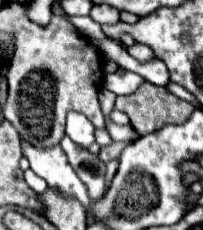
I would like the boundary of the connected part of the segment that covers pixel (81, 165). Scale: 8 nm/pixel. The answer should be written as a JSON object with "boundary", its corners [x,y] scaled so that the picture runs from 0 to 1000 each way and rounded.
{"boundary":[[[330,587],[300,604],[300,639],[310,639],[350,726],[389,761],[389,778],[429,804],[429,839],[438,839],[448,874],[478,874],[517,822],[517,717],[507,717],[507,700],[488,700],[488,683],[448,674],[429,648],[369,630]]]}

